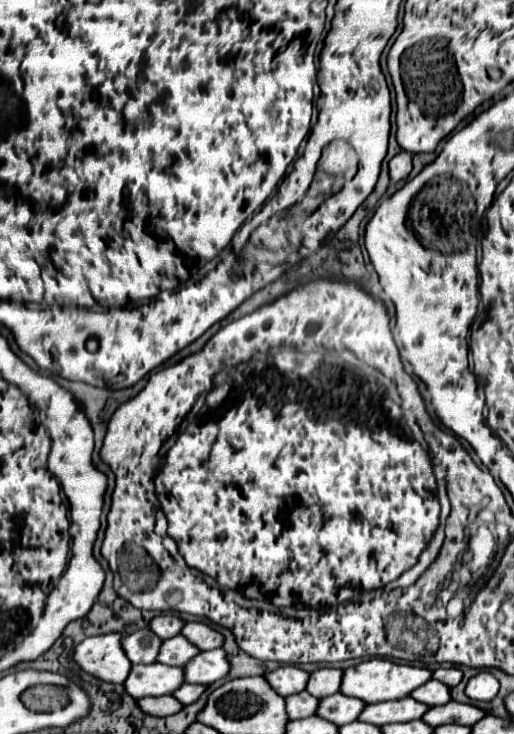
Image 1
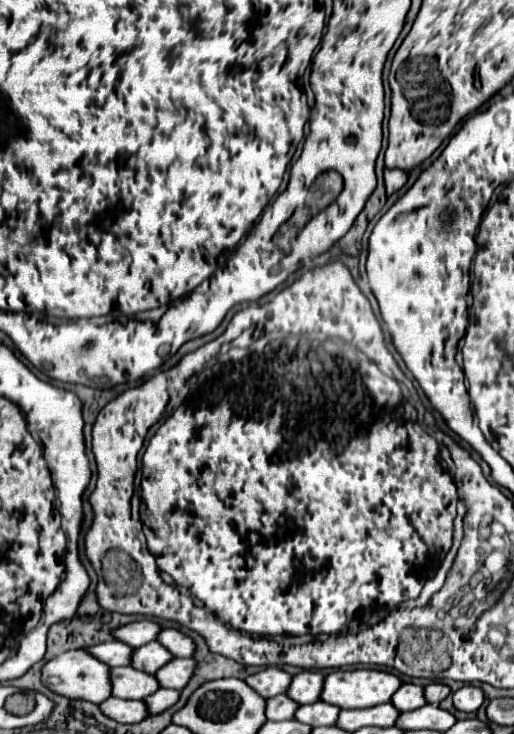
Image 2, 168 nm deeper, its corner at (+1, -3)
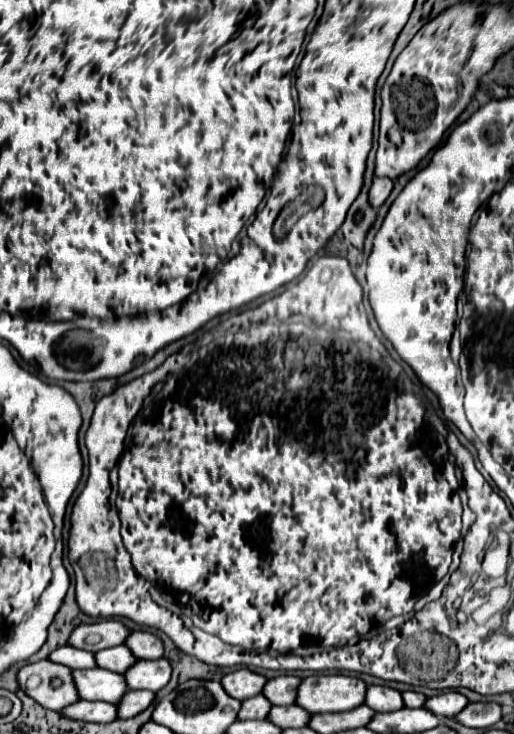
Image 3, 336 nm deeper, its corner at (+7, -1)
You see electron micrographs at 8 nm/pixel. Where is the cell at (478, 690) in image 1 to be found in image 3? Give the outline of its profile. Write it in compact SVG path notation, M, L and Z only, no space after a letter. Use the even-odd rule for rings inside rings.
M448 691L448 693L440 693L434 697L428 697L424 707L432 713L436 713L436 717L454 717L458 715L464 707L468 705L468 699L456 691Z

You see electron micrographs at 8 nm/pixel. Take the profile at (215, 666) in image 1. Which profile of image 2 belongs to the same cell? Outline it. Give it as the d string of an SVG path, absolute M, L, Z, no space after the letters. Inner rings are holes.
M188 657L188 659L172 659L170 663L166 663L156 673L156 679L158 679L158 683L162 687L182 691L186 687L186 683L194 677L194 667L198 667L198 665L196 665L196 661L192 657Z

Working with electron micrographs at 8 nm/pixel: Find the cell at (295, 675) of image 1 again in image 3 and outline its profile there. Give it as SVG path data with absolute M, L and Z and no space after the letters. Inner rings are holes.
M236 669L228 675L224 675L220 679L220 683L224 685L226 693L238 701L244 701L248 697L254 697L254 695L260 695L264 683L266 683L266 677L258 675L258 673L252 673L248 669Z

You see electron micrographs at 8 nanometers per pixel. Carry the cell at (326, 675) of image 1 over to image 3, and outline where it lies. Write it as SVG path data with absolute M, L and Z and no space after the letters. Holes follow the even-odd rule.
M280 675L270 681L266 681L262 695L268 697L272 705L292 705L296 701L296 689L300 685L300 679L294 675Z

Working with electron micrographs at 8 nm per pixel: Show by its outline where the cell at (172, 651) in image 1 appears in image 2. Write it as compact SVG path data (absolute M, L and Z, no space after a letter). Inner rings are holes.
M152 641L152 643L146 643L138 649L134 649L132 665L140 671L154 675L158 669L162 669L166 663L170 663L172 657L174 655L170 655L170 651L166 651L166 647L162 647L162 643Z

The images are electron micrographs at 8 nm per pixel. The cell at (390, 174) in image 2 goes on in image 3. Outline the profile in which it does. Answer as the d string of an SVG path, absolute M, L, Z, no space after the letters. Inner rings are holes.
M376 177L372 181L372 187L370 187L370 193L368 193L368 201L374 209L378 209L390 195L392 191L392 181L388 181L386 177Z

